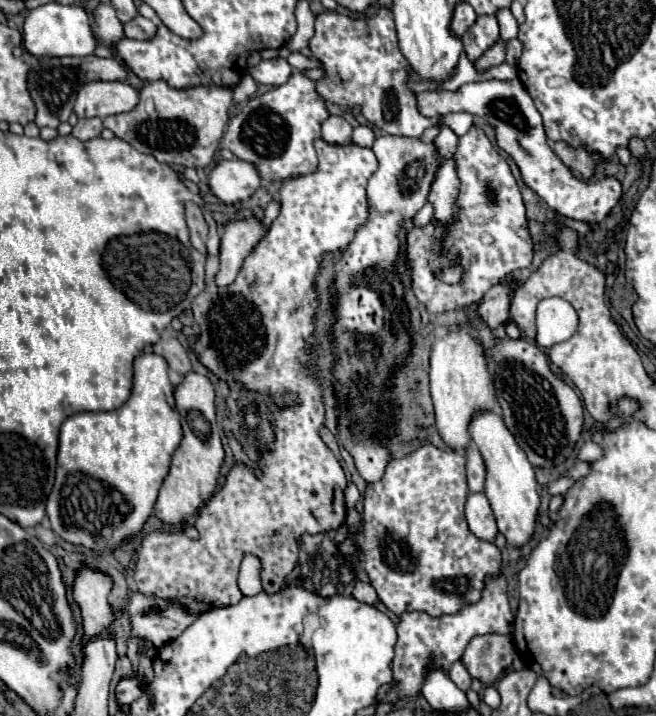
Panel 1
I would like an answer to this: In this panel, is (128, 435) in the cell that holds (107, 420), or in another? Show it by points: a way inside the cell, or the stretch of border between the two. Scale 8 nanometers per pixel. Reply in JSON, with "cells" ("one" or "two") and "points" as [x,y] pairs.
{"cells":"one","points":[[117,432]]}

